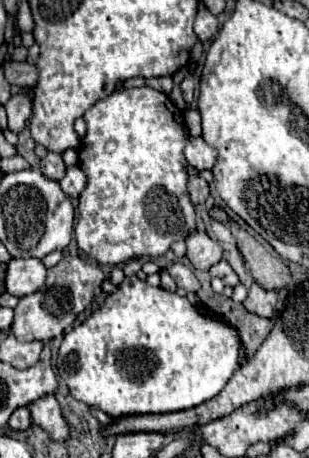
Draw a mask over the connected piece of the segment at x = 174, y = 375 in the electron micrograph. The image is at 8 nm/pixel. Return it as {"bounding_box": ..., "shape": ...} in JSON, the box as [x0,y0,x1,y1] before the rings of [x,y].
{"bounding_box":[57,276,239,418],"shape":[[[127,276],[97,312],[65,334],[57,354],[57,370],[77,400],[113,418],[167,414],[195,408],[217,396],[239,368],[239,350],[239,332],[227,322],[201,314],[185,296],[149,286],[137,276]]]}

